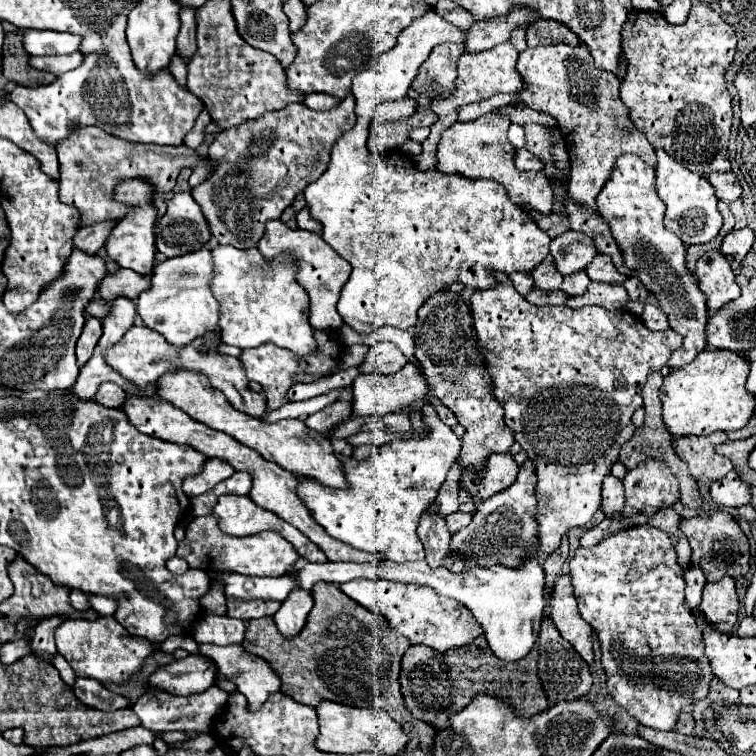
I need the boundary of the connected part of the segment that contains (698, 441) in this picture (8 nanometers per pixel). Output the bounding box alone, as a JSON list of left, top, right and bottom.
[673,432,733,486]

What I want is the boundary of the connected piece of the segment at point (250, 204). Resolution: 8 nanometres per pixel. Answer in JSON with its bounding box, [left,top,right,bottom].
[191,94,355,248]

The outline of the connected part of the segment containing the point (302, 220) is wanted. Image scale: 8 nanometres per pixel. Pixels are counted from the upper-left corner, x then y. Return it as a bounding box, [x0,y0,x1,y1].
[297,208,321,232]

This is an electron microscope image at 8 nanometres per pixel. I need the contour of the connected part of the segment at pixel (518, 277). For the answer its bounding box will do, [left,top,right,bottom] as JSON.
[509,272,533,294]

